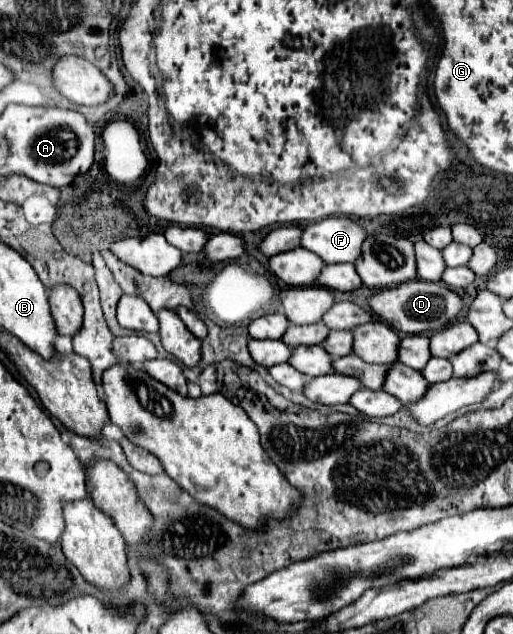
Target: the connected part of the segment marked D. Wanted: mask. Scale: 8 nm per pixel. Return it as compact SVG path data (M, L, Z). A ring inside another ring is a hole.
M407 281L391 289L383 289L381 293L371 297L371 309L383 321L387 321L395 331L407 335L419 335L425 331L439 331L449 321L457 319L463 311L463 299L455 291L443 287L443 283L429 281Z

